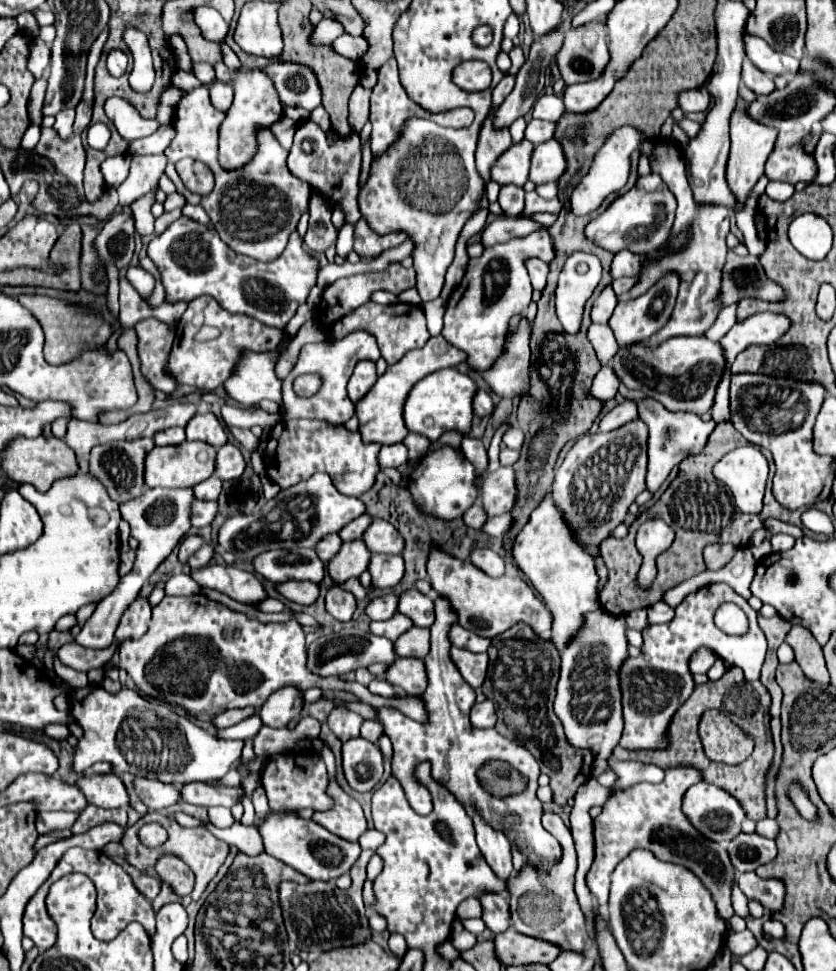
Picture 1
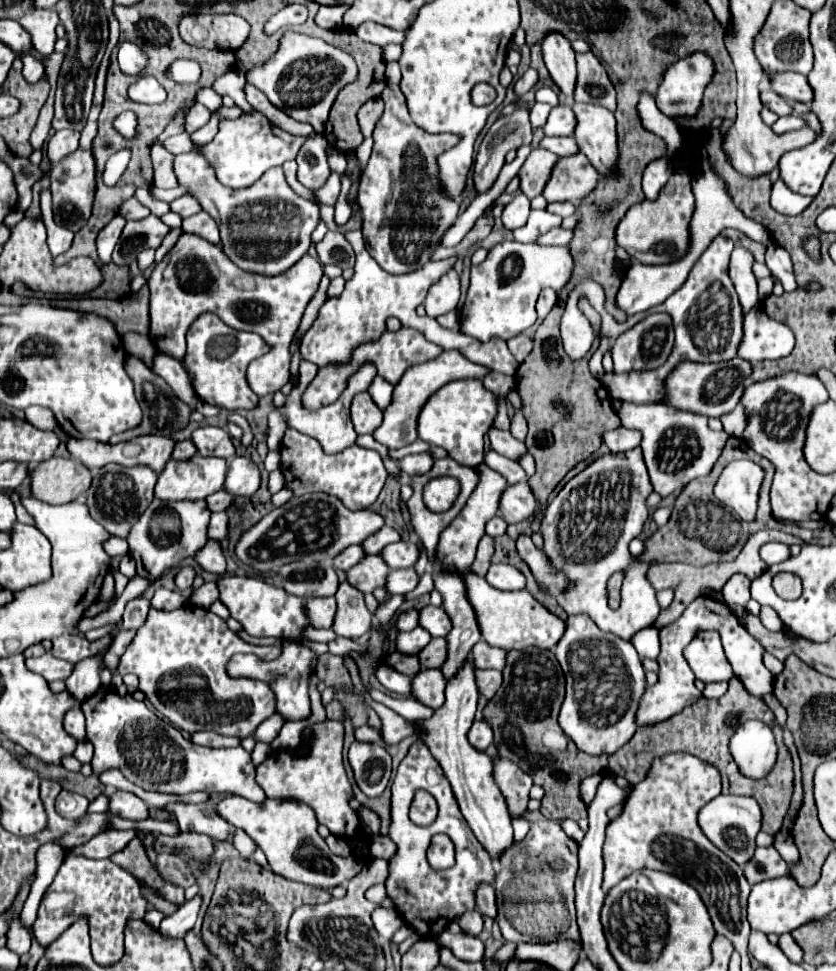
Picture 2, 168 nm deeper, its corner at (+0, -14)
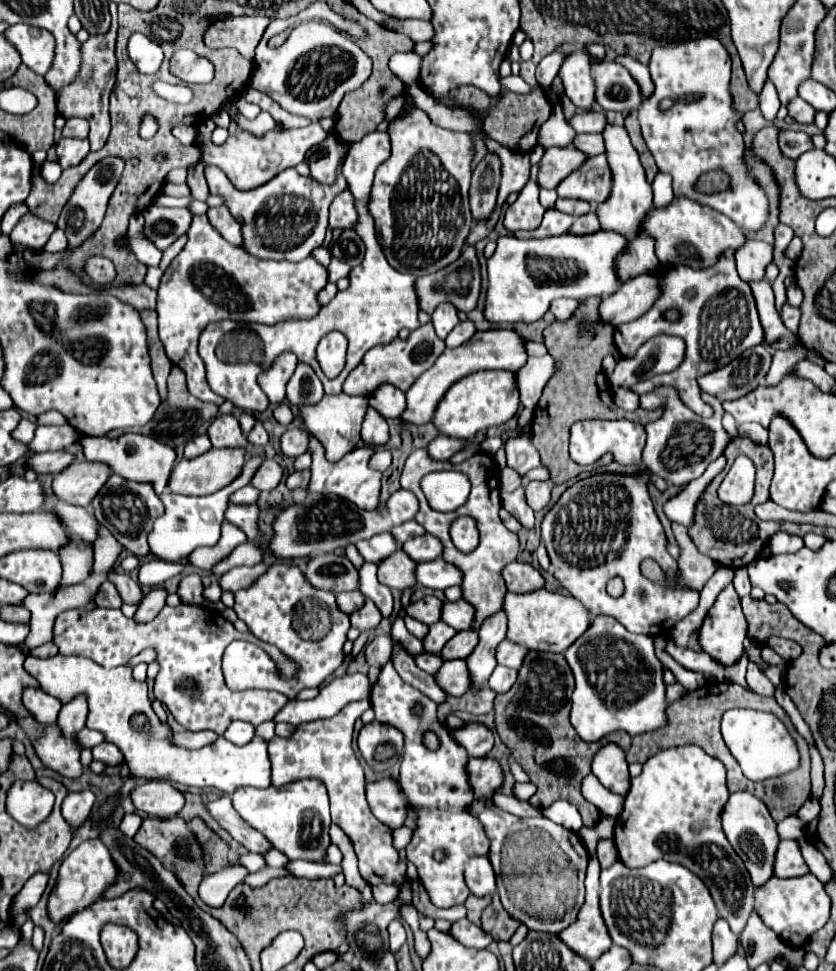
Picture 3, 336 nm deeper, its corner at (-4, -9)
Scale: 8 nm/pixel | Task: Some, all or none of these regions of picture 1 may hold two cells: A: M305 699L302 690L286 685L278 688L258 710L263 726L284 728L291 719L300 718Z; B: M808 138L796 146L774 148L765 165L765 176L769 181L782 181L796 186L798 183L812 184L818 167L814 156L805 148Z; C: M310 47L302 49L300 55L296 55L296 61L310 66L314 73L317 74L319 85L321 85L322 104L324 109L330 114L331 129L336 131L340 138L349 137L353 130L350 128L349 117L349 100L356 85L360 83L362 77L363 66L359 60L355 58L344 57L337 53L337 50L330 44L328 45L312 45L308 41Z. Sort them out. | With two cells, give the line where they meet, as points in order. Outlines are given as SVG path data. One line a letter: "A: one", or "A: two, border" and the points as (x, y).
A: one
B: one
C: one

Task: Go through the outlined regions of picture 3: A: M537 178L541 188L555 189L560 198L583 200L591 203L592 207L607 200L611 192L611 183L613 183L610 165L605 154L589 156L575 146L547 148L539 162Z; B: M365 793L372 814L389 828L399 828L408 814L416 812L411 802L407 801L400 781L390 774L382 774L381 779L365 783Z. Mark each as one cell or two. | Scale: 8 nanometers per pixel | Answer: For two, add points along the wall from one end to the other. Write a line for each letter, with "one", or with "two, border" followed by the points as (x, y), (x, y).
A: two, border (590, 156), (573, 171), (554, 188)
B: one

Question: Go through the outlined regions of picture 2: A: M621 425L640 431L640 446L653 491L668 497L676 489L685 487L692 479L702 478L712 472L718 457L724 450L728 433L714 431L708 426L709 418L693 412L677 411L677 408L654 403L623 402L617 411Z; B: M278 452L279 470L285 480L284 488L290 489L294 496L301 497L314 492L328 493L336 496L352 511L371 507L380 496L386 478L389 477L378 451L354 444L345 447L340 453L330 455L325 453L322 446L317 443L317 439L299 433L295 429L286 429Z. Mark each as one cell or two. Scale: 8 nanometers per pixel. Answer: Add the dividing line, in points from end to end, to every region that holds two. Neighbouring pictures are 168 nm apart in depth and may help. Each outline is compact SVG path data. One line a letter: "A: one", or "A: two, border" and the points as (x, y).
A: one
B: one

